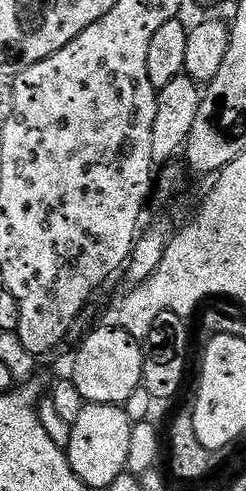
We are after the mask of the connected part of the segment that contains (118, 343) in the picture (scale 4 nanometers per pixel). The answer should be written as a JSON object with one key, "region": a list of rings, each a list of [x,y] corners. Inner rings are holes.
{"region":[[[112,324],[102,329],[93,329],[81,341],[73,357],[71,380],[85,403],[90,405],[124,406],[131,393],[142,386],[143,352],[142,342],[136,341],[127,331]]]}

